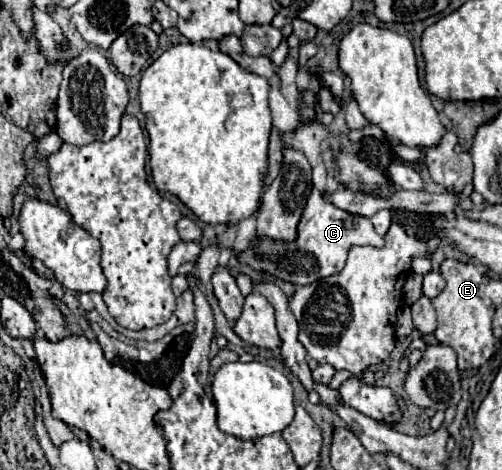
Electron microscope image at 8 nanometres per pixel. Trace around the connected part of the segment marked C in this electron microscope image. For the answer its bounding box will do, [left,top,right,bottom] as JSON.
[240,191,384,285]

